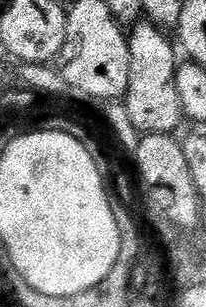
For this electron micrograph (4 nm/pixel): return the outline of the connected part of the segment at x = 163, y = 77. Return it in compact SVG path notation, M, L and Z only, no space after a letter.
M139 21L130 28L129 85L125 96L125 108L133 127L140 136L171 135L184 122L181 103L178 101L175 70L177 47L166 39L164 30L148 21Z

